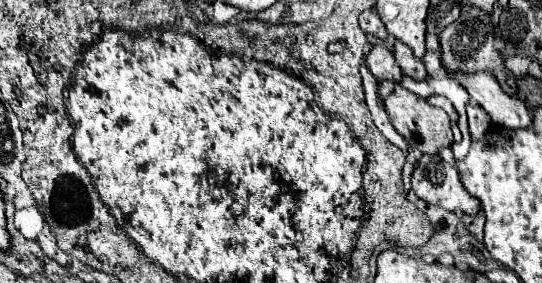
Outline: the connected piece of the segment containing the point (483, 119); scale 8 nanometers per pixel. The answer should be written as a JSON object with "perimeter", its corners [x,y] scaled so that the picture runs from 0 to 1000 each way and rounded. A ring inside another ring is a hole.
{"perimeter":[[[865,364],[862,371],[862,406],[865,406],[865,456],[869,456],[869,484],[873,491],[887,491],[887,477],[895,477],[895,463],[902,456],[902,406],[891,378],[884,378],[880,364]]]}

